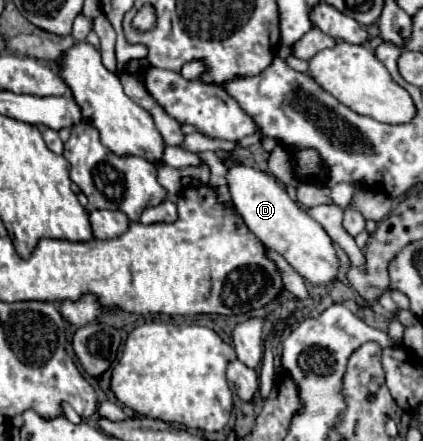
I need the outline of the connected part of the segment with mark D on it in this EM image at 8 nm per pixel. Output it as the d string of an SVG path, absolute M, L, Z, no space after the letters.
M235 163L227 169L227 185L237 213L265 247L275 249L279 255L283 255L289 265L309 283L329 285L335 281L337 257L329 235L315 219L307 217L295 205L295 201L285 193L283 185L273 175L243 163Z

